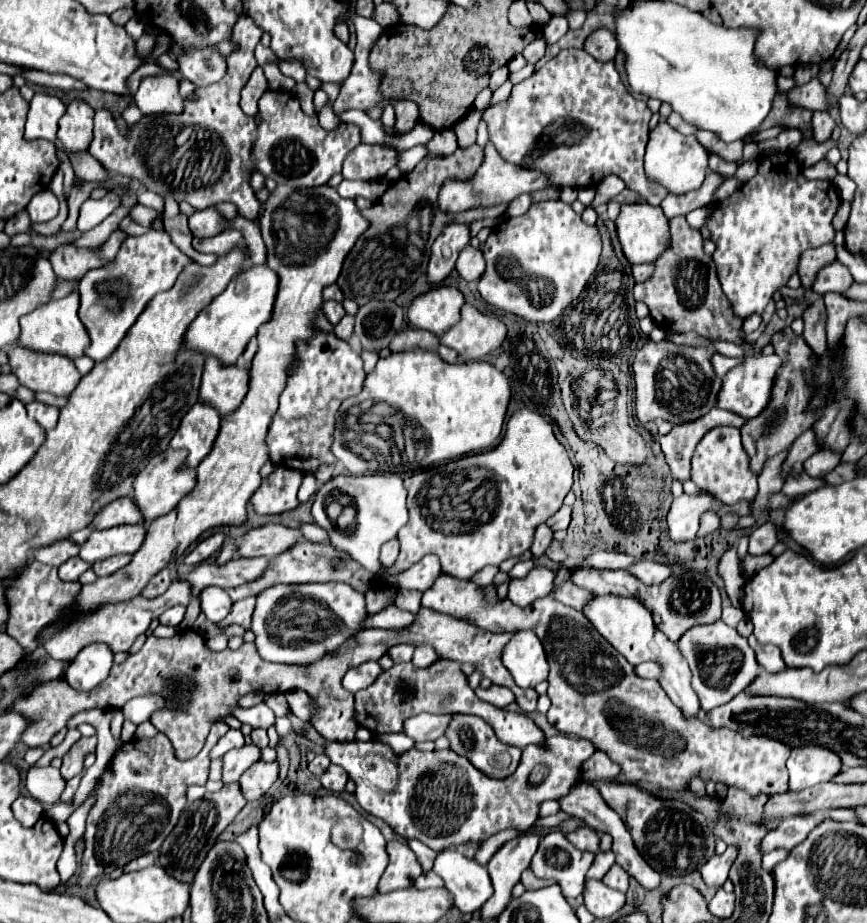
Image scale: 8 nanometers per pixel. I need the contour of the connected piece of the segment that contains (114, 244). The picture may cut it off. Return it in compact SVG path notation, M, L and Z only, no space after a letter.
M115 229L111 237L95 251L79 249L73 243L61 243L57 249L49 253L49 261L53 263L59 279L81 279L89 269L99 267L107 259L115 259L123 239L125 233L121 229Z

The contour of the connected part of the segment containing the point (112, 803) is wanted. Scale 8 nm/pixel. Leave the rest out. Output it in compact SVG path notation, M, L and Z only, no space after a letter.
M219 721L213 725L205 749L193 759L181 761L171 751L171 741L159 733L151 739L137 739L115 751L97 793L97 801L87 817L85 853L81 861L79 885L89 887L99 877L109 875L115 869L113 853L141 855L143 851L157 851L167 835L179 821L179 815L187 803L187 789L191 785L205 785L209 775L209 749L215 741L229 731L229 725Z

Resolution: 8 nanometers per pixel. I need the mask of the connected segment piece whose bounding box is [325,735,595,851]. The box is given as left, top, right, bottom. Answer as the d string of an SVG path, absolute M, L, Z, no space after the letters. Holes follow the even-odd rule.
M567 735L549 737L547 749L537 745L527 746L522 751L515 773L504 779L453 777L457 769L455 759L441 759L439 751L423 753L417 749L409 749L403 755L393 755L393 751L387 745L377 743L373 739L367 743L329 741L325 745L325 753L331 757L331 763L341 765L355 781L355 797L367 813L387 821L405 839L415 837L431 849L441 851L467 841L481 843L493 833L507 827L529 829L539 815L539 803L547 799L559 799L559 795L565 795L565 791L569 791L569 787L577 783L581 763L595 753L595 745L587 739L571 739ZM367 755L383 755L395 763L397 779L393 791L383 791L369 779L365 779L361 763ZM535 765L543 765L549 771L547 779L539 785L529 783L529 775Z

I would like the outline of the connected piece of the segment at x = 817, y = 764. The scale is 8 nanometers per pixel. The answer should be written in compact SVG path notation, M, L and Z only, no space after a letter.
M797 747L787 759L789 791L801 791L831 781L841 771L841 761L823 747Z

